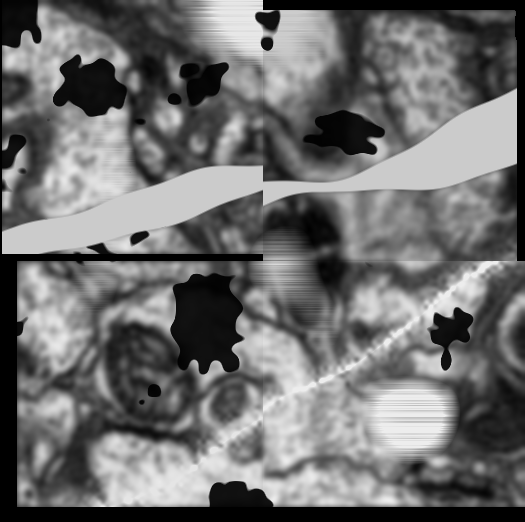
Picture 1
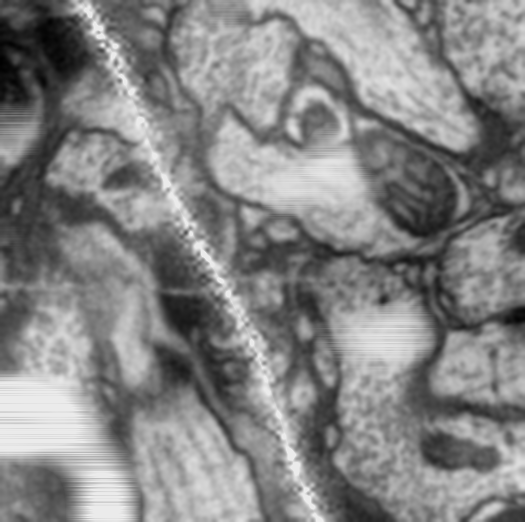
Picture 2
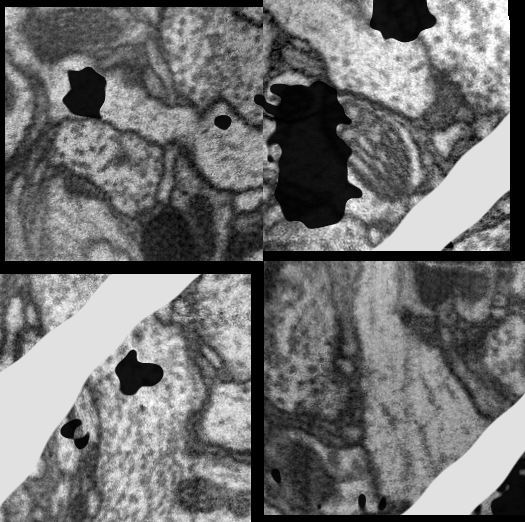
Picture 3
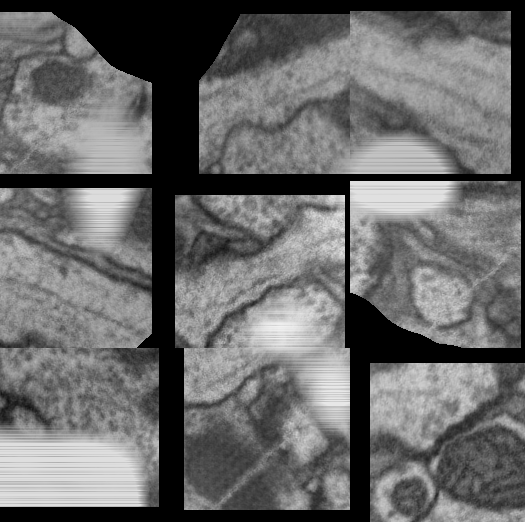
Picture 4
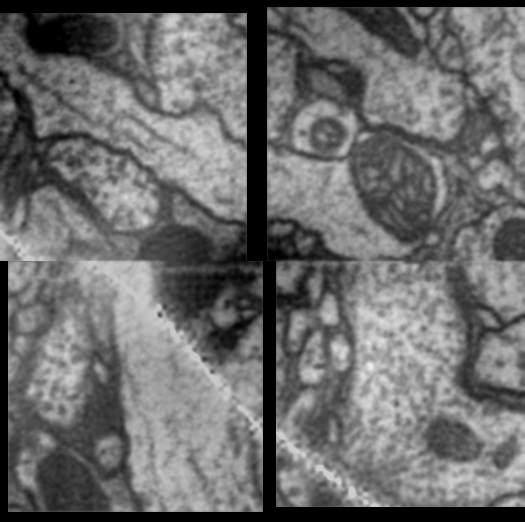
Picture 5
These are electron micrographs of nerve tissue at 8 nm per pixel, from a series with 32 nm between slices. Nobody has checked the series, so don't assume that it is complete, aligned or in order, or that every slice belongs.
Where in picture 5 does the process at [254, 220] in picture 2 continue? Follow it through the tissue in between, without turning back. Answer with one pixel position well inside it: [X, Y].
[276, 229]

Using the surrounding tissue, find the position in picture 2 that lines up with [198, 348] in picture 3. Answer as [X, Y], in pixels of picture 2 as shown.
[437, 301]

